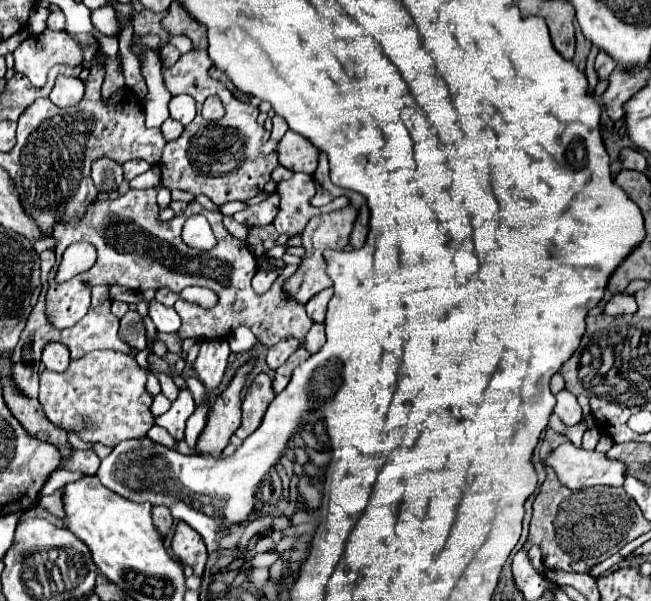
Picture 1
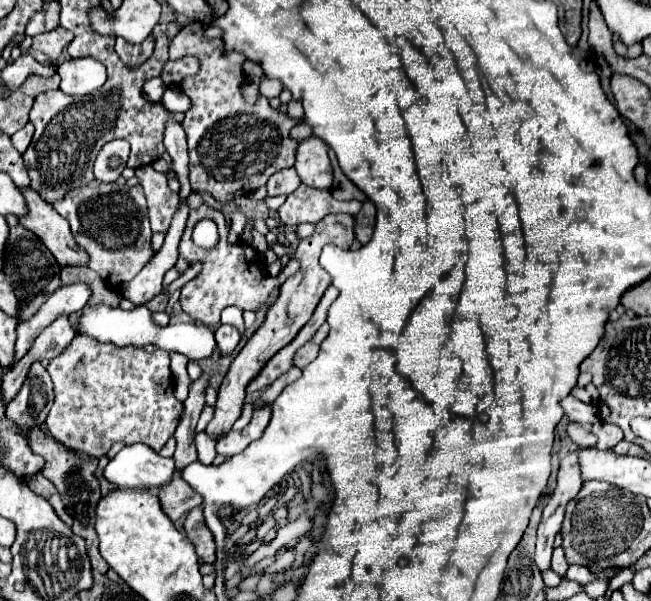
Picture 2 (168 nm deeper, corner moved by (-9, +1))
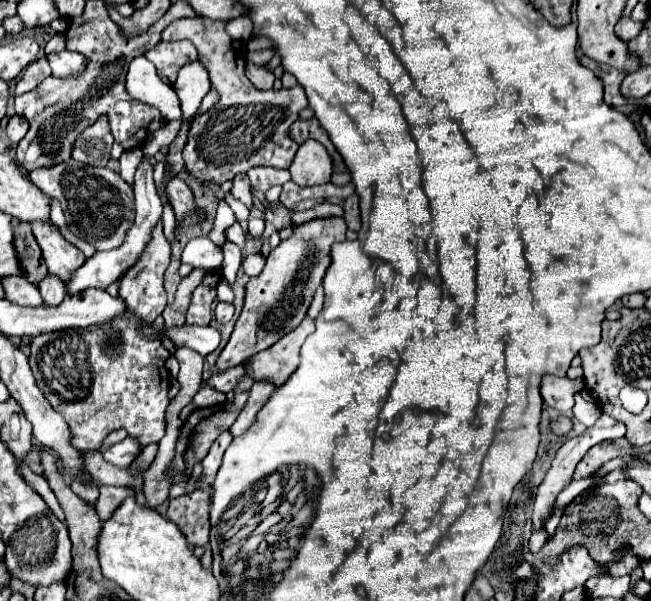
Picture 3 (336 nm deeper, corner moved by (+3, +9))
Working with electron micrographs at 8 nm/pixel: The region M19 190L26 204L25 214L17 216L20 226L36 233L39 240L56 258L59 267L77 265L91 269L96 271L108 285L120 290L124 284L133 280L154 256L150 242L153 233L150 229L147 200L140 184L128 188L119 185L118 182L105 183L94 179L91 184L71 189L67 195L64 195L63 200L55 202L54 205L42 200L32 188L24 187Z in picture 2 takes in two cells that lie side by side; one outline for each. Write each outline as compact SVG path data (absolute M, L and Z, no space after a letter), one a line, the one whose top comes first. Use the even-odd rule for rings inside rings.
M94 179L91 184L68 191L53 207L61 218L67 220L76 243L88 253L85 268L96 271L111 287L120 290L154 256L147 200L140 184L128 188L118 182L105 183Z
M20 188L24 196L26 212L17 216L20 226L36 233L39 240L56 258L59 267L77 265L85 268L89 256L74 240L65 218L54 210L53 205L42 200L32 188Z

